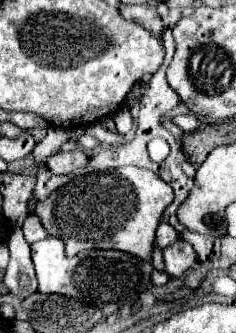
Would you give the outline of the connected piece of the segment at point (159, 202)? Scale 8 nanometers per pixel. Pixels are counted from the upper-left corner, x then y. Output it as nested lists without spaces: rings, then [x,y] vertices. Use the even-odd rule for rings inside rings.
[[[126,166],[76,176],[72,182],[52,192],[44,202],[38,202],[36,214],[40,216],[48,234],[64,240],[68,256],[76,256],[78,252],[92,248],[112,248],[130,252],[142,260],[150,260],[156,228],[172,200],[174,190],[154,172],[138,166]]]

